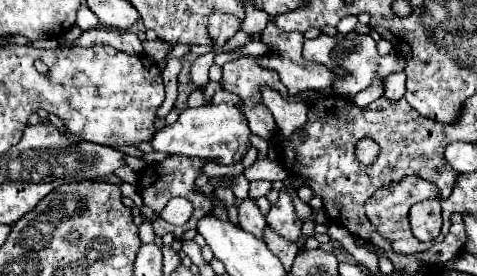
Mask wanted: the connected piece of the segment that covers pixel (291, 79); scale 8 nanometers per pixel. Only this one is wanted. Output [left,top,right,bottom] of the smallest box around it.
[258,22,336,94]

